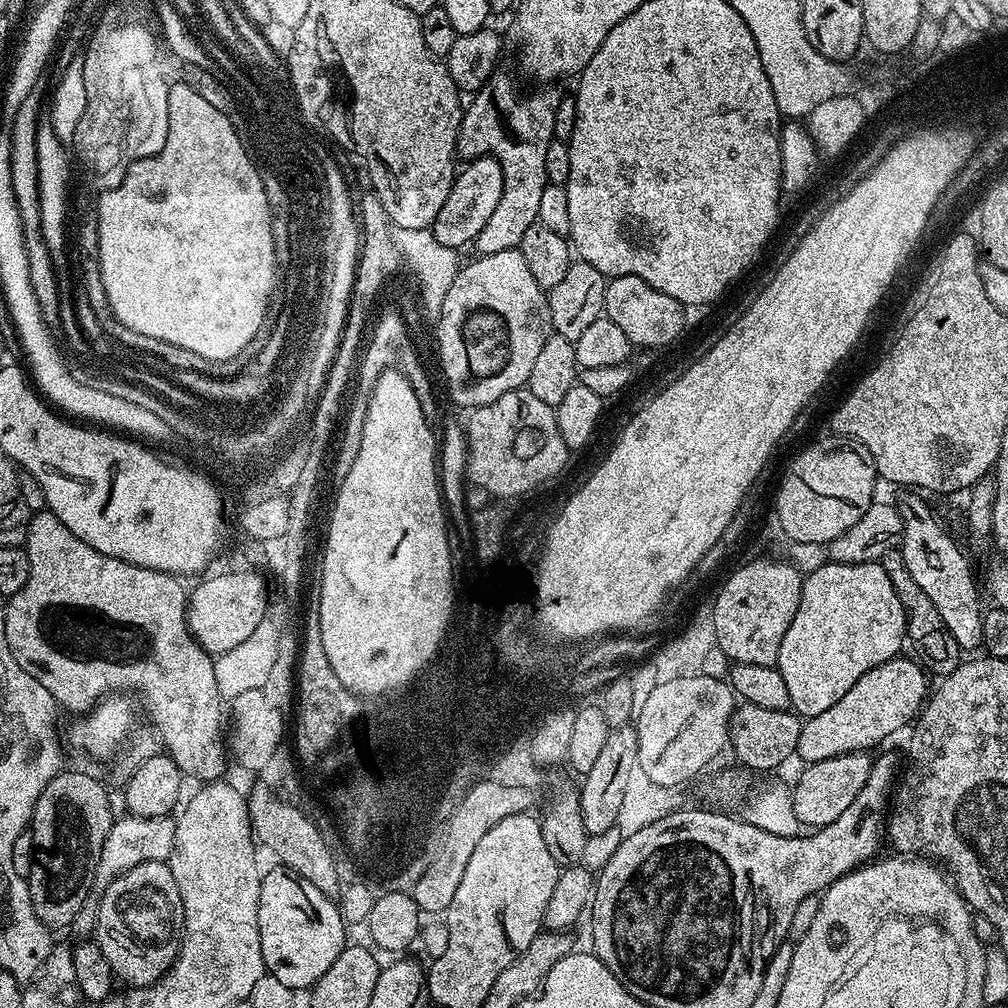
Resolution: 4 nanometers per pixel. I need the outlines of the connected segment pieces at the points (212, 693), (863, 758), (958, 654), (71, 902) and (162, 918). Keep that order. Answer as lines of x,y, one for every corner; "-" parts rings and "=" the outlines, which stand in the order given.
47,510
37,512
31,517
31,519
29,519
26,551
28,557
30,558
30,578
26,578
26,586
22,586
22,590
18,590
18,594
7,597
5,604
8,605
5,606
4,616
2,616
2,622
6,626
6,642
10,646
10,650
14,654
14,658
18,662
18,666
22,666
22,670
26,670
26,674
30,674
30,678
38,678
38,682
42,682
42,686
46,686
46,690
50,690
50,694
56,700
57,705
59,705
63,711
65,708
66,711
72,712
71,714
83,714
87,712
88,709
93,708
95,704
99,704
100,701
109,694
133,694
132,692
137,692
137,694
144,699
144,704
148,707
149,714
152,715
152,718
150,718
150,724
157,728
158,734
160,734
164,739
164,752
174,761
176,765
178,765
181,773
183,773
185,777
193,776
194,779
200,780
196,782
219,781
221,777
223,777
220,775
227,770
228,764
230,765
229,750
226,747
226,708
222,703
222,697
218,690
217,679
215,678
216,661
209,652
206,651
199,642
197,642
197,640
193,640
192,633
188,631
188,592
186,591
186,588
183,588
183,586
179,584
181,581
170,572
150,570
149,568
143,568
142,566
134,566
130,562
122,562
118,558
110,558
106,554
98,554
98,550
94,550
94,546
86,546
86,542
82,542
82,538
78,538
74,534
70,534
70,530
66,530
66,526
62,526
60,519
58,519
55,514
=
851,752
801,767
800,777
796,784
791,785
794,814
798,814
801,826
808,830
819,830
838,819
846,811
846,806
854,802
858,790
866,786
873,761
868,752
=
899,548
890,550
878,563
886,570
886,574
890,578
890,586
894,586
894,590
902,602
908,623
906,640
910,648
912,644
913,650
917,652
915,655
918,657
919,663
933,677
943,678
950,675
962,662
962,650
958,646
958,642
954,642
954,634
950,634
946,622
942,622
942,614
938,614
938,606
934,606
934,602
930,602
930,598
926,598
922,586
918,586
918,582
914,582
910,570
906,570
906,562
902,558
=
62,770
42,790
36,799
32,811
30,831
32,846
35,852
32,869
27,876
30,902
34,906
34,914
49,930
75,925
76,916
89,903
88,891
93,891
96,878
98,858
102,854
102,842
106,842
106,834
110,834
114,823
112,804
108,801
108,792
88,772
68,772
=
147,860
111,880
99,895
94,939
113,973
133,988
158,982
172,968
184,936
184,907
172,869
165,861

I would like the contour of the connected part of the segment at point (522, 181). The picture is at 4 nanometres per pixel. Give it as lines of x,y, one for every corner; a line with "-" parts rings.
489,82
467,101
456,139
456,155
460,158
493,156
502,168
502,198
494,214
490,214
482,234
474,242
481,256
498,254
498,250
519,248
526,230
538,221
538,205
542,190
548,185
546,150
554,136
554,114
562,97
556,86
540,86
529,96
519,96
512,88
499,88

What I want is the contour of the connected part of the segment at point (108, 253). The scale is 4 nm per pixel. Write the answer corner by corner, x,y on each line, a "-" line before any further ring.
179,88
172,94
172,136
168,136
168,148
164,148
164,156
160,160
144,160
144,164
136,164
132,168
132,176
124,180
124,188
116,188
116,192
108,192
103,202
95,202
94,215
98,226
98,254
100,255
100,273
102,284
111,315
122,326
134,330
138,334
146,334
150,338
158,338
162,342
170,342
182,350
194,350
194,354
202,354
202,358
213,362
235,361
239,355
260,333
268,310
268,303
276,286
276,251
274,238
270,230
272,215
266,202
262,179
250,157
241,133
232,124
231,116
216,109
201,93
194,88

